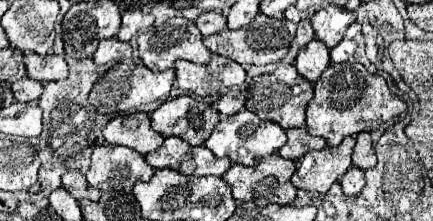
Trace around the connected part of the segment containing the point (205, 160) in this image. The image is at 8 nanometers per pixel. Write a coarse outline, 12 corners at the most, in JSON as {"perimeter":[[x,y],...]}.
{"perimeter":[[180,137],[146,155],[154,169],[182,175],[216,175],[230,169],[204,145]]}

